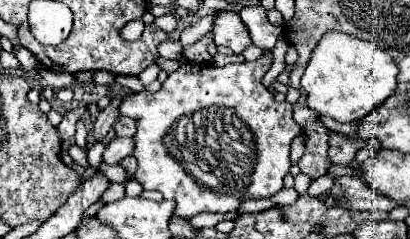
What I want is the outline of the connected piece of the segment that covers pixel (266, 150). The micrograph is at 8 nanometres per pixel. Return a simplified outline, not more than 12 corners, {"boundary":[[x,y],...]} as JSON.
{"boundary":[[272,55],[182,63],[130,95],[134,179],[174,215],[284,187]]}

